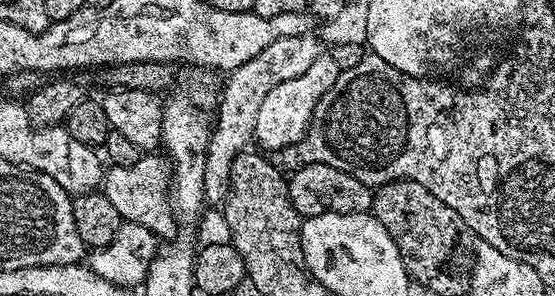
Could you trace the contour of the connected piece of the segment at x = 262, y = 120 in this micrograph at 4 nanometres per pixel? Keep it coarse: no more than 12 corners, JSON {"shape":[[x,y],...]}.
{"shape":[[324,54],[261,102],[254,139],[274,154],[307,133],[337,82]]}

